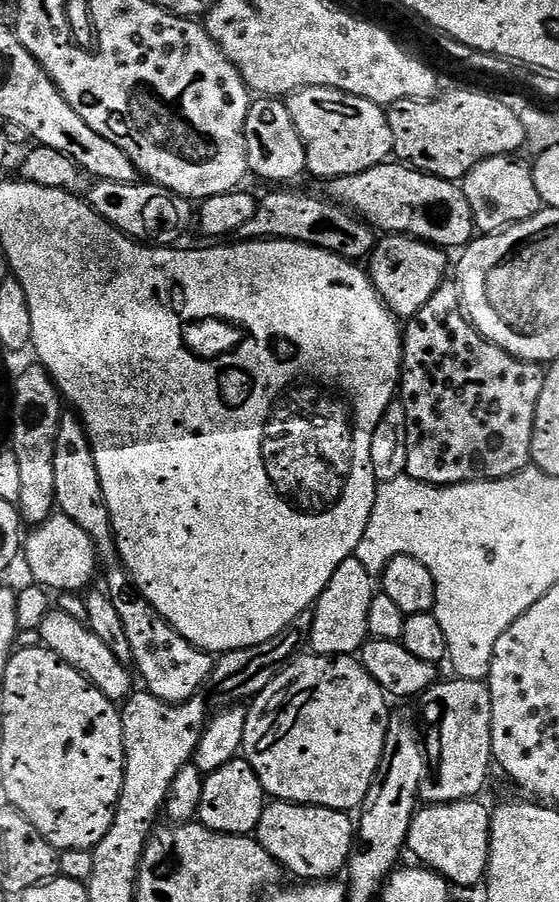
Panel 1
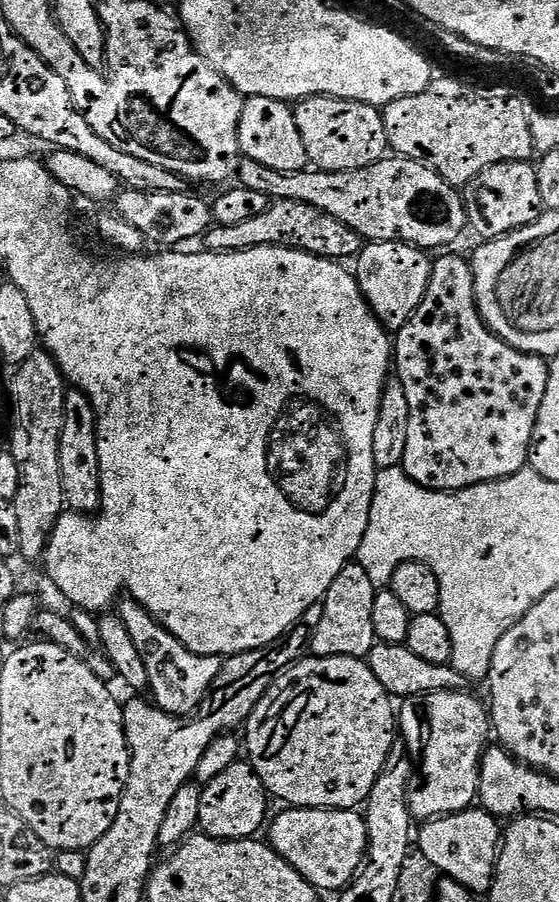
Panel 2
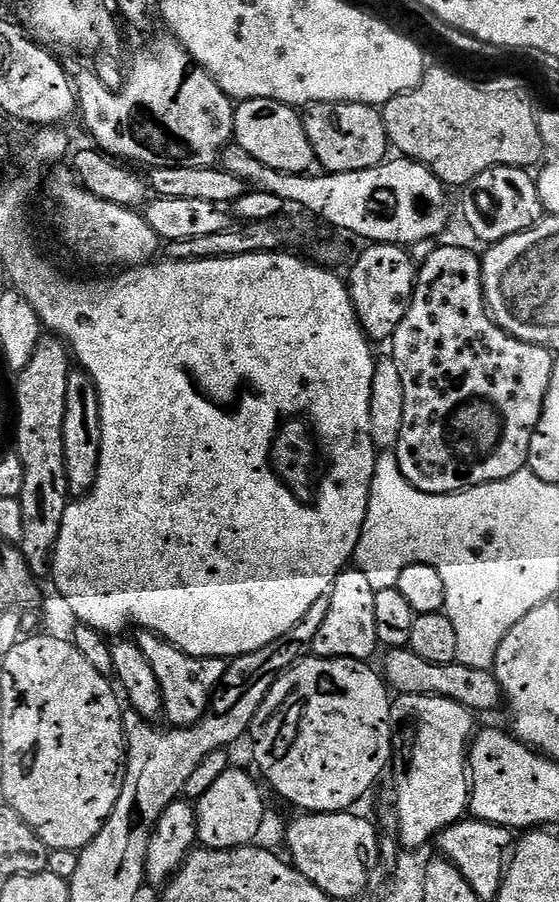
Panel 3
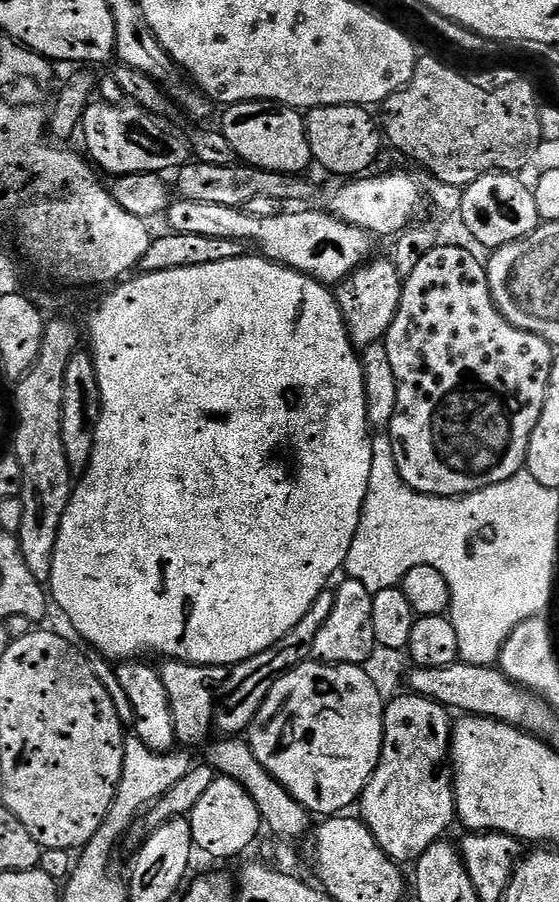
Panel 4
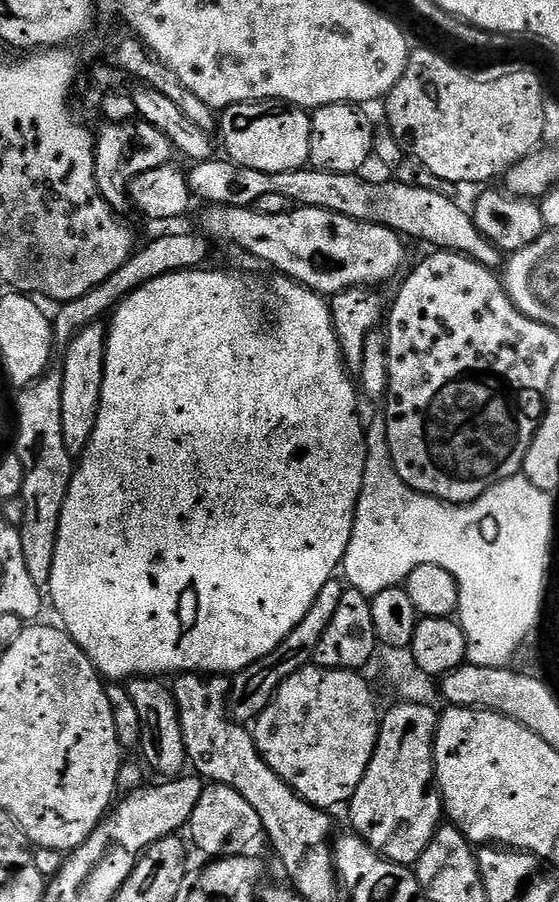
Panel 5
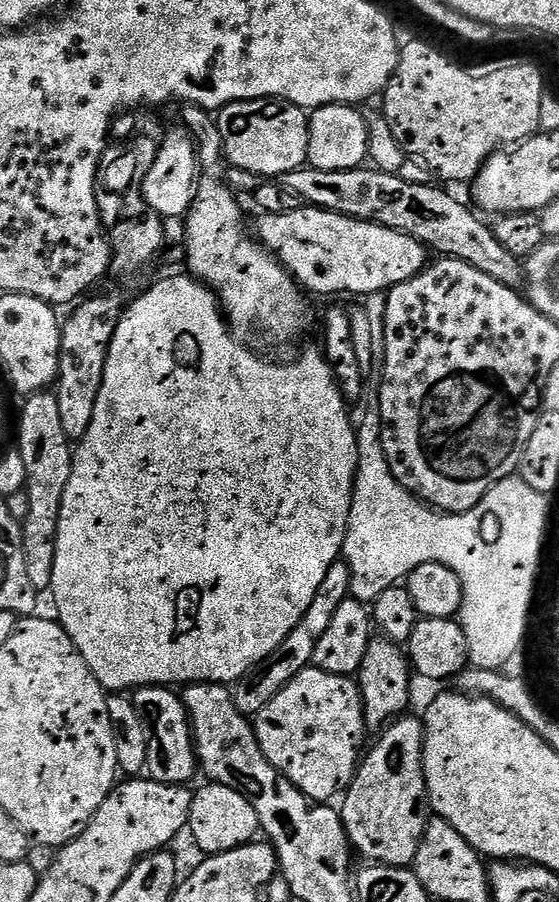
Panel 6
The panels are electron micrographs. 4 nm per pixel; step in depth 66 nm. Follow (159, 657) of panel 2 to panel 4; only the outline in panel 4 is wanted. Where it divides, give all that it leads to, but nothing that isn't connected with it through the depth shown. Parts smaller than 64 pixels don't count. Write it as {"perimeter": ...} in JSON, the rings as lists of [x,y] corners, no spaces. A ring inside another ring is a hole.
{"perimeter":[[[165,659],[158,671],[162,678],[162,686],[166,686],[166,695],[170,697],[170,714],[174,718],[174,734],[181,745],[200,744],[208,735],[213,735],[216,718],[216,701],[221,684],[228,680],[229,669],[214,664],[191,664],[185,660]]]}

